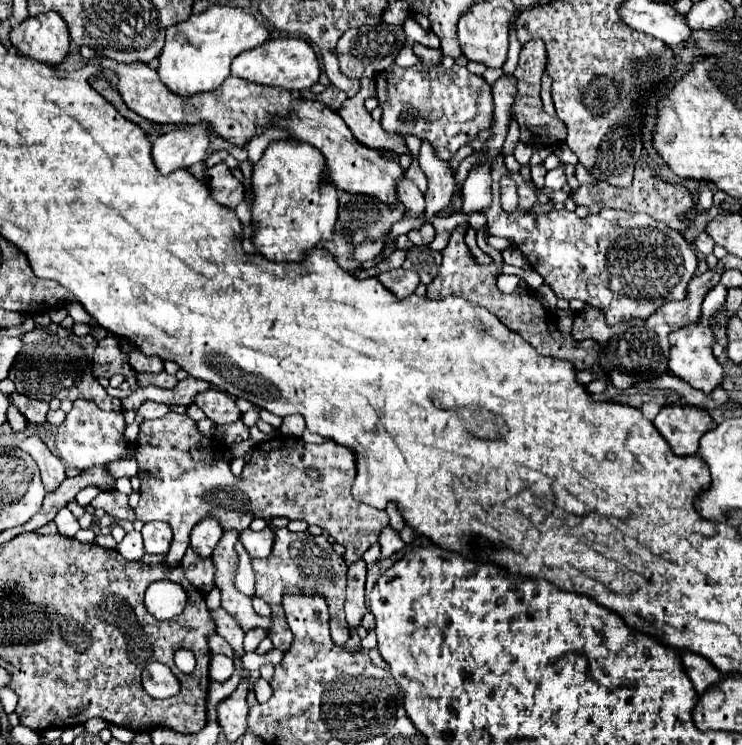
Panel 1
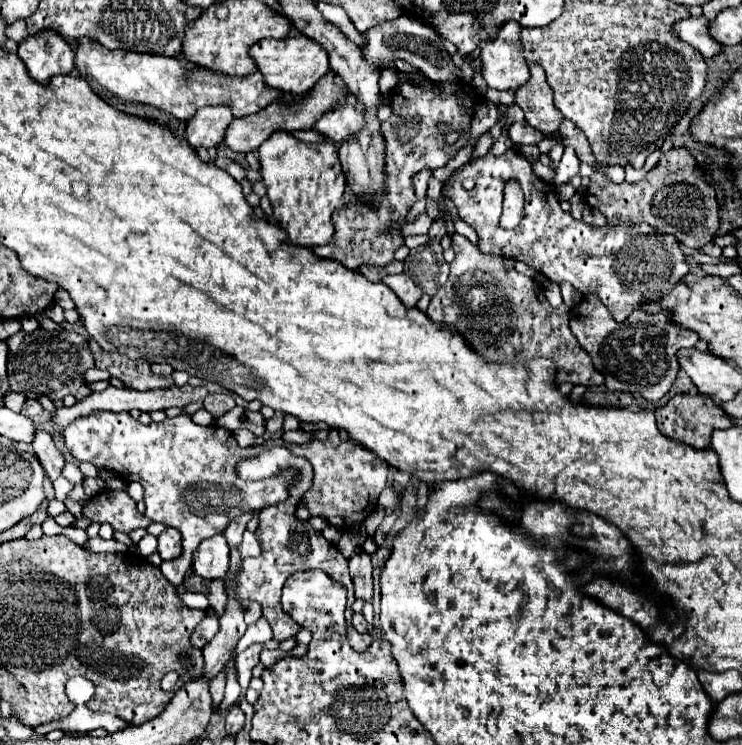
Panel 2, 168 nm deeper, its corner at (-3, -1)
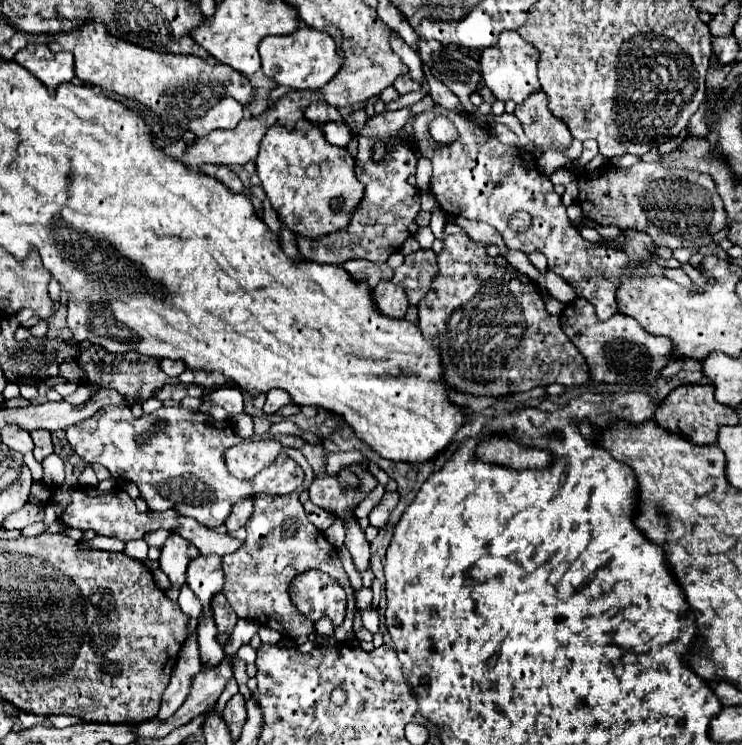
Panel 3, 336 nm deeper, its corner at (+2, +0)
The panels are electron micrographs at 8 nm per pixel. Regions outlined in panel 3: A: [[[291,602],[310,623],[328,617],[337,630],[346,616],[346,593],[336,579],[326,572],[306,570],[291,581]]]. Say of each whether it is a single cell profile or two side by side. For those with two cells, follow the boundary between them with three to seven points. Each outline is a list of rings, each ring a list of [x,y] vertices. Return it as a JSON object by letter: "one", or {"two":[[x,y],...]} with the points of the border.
{"A":"one"}

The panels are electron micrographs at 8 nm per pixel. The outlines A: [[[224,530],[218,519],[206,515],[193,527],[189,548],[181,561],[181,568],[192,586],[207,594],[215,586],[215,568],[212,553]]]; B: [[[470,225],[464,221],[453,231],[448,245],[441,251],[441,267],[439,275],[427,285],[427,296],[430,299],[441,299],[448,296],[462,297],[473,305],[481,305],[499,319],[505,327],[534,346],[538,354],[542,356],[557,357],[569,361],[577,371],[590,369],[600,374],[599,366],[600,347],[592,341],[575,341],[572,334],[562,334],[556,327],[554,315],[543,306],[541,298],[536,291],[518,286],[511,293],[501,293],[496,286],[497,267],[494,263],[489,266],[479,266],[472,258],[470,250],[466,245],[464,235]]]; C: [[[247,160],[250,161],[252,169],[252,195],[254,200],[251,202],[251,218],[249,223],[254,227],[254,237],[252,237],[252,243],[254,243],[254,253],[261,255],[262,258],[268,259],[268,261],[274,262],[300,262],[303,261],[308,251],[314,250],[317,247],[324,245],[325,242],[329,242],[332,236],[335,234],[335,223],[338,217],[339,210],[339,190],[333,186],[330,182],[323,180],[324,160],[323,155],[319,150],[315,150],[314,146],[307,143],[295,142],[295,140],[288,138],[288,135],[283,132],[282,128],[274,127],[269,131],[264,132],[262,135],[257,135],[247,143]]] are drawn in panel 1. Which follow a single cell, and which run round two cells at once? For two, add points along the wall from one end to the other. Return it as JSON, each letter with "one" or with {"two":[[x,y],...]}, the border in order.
{"A":{"two":[[189,546],[198,555],[211,556]]},"B":"one","C":{"two":[[287,138],[275,139],[263,151],[253,167]]}}

